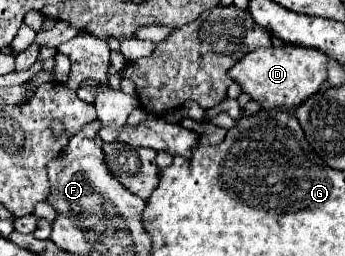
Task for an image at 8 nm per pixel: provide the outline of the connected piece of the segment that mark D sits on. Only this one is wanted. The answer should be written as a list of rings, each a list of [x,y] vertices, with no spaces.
[[[284,45],[284,47],[270,47],[270,49],[256,49],[244,55],[230,71],[234,83],[240,85],[242,93],[250,99],[258,101],[264,109],[294,109],[302,105],[308,97],[320,91],[322,83],[328,79],[326,73],[328,59],[320,51],[310,51],[306,47]]]

